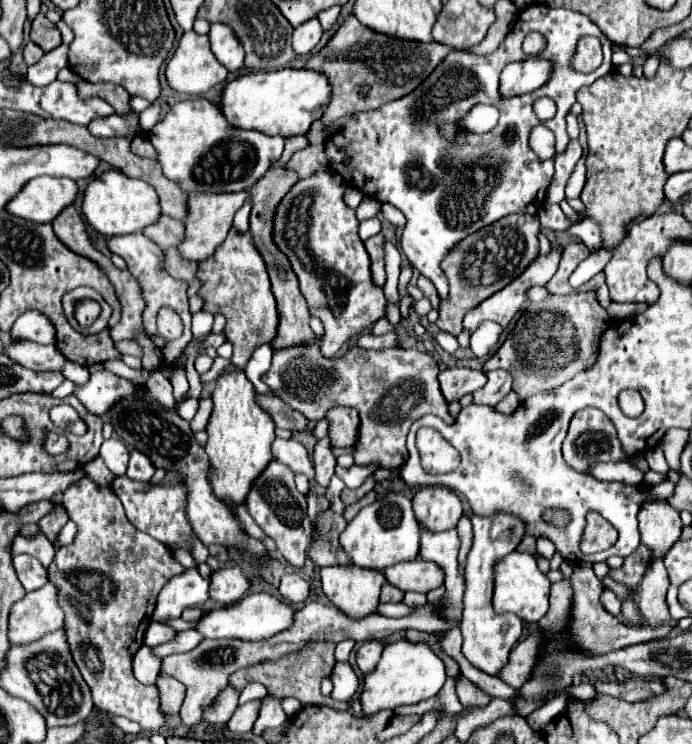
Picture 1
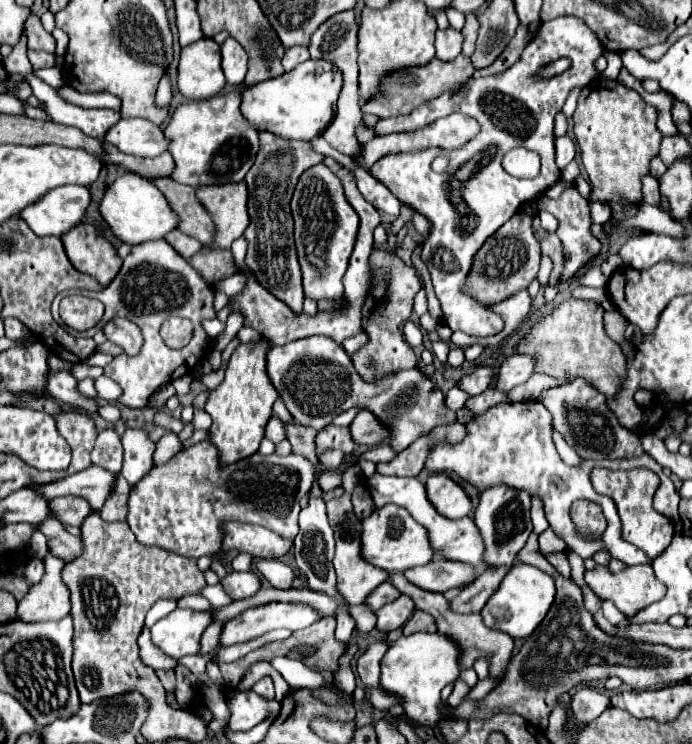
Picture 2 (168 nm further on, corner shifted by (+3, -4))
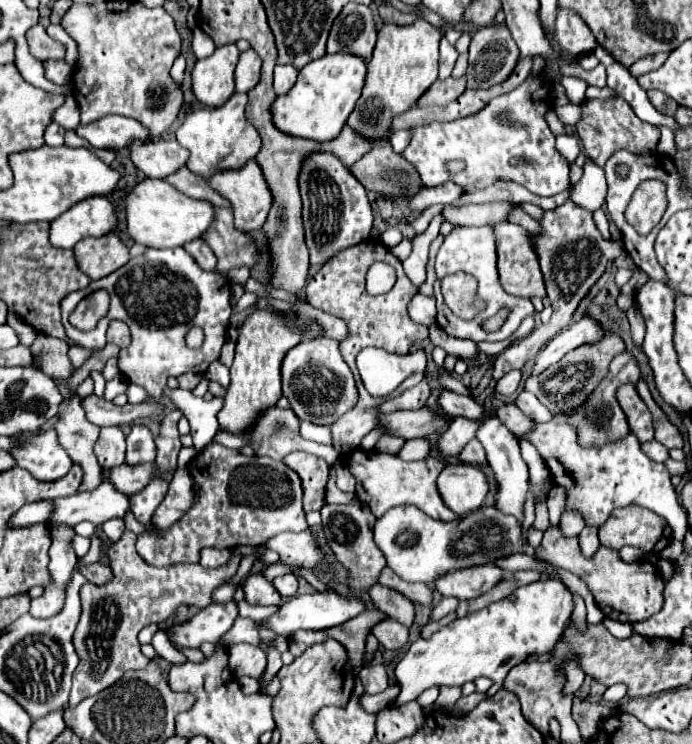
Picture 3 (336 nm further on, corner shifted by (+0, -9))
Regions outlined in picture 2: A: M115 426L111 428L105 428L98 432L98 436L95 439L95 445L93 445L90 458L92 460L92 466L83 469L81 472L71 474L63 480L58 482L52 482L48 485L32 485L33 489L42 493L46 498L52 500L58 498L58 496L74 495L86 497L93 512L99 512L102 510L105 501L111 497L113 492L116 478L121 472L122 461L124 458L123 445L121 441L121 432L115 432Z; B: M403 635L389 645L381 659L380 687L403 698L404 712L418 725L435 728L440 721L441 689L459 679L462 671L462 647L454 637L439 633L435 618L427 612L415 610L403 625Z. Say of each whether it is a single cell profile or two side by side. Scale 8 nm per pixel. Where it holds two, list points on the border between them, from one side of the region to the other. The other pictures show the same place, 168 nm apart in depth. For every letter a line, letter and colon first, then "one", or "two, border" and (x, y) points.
A: two, border (92, 465), (105, 467), (109, 471), (118, 474)
B: two, border (437, 631), (422, 630), (403, 635)

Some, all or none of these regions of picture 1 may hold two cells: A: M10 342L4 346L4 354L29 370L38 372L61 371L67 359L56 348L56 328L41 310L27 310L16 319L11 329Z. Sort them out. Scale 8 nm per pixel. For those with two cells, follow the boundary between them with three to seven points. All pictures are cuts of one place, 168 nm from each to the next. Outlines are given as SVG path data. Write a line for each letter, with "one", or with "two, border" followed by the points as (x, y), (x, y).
A: two, border (12, 339), (31, 339), (39, 343), (54, 345)

